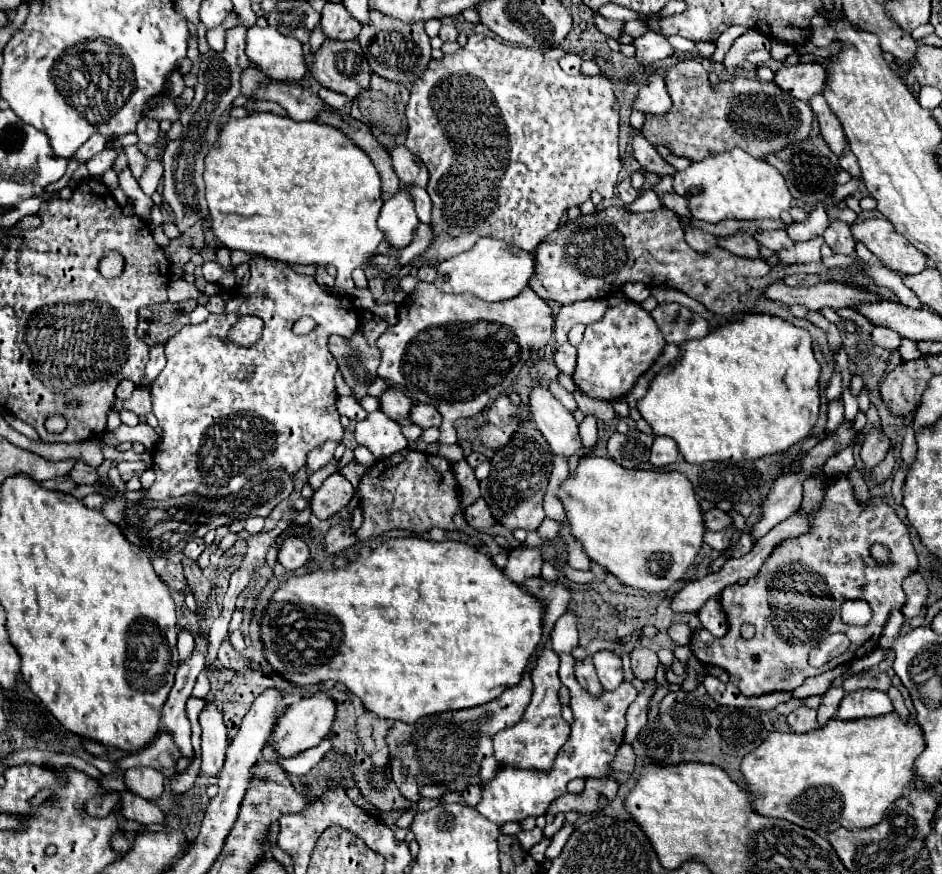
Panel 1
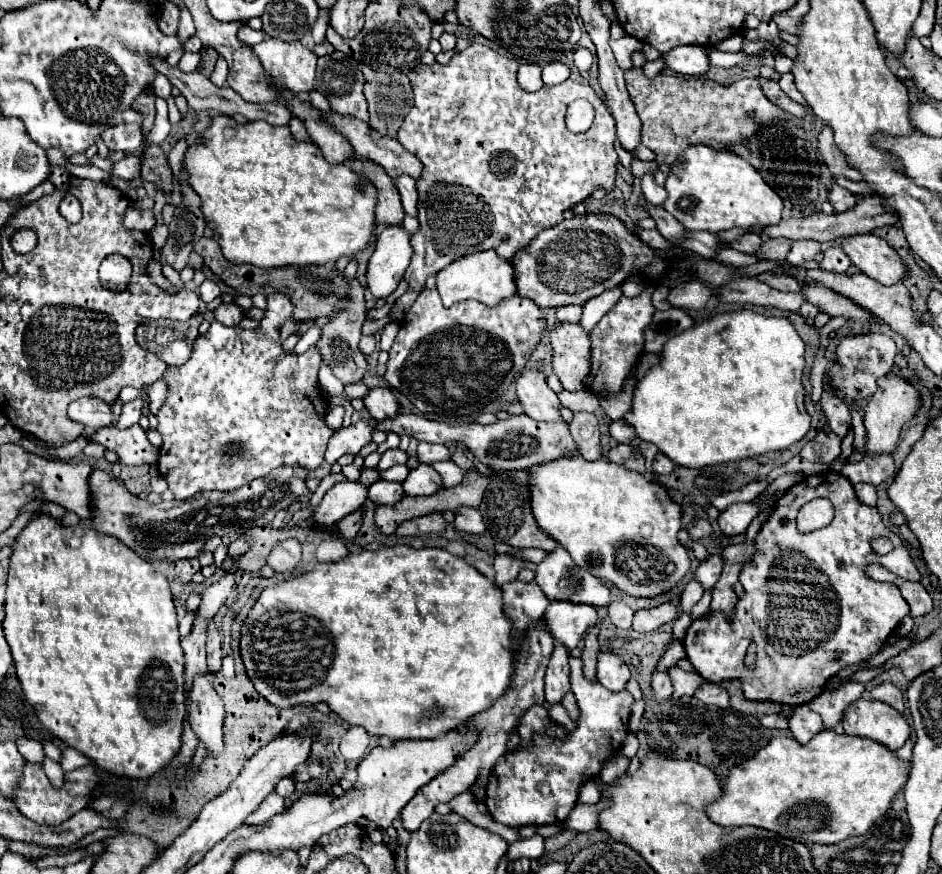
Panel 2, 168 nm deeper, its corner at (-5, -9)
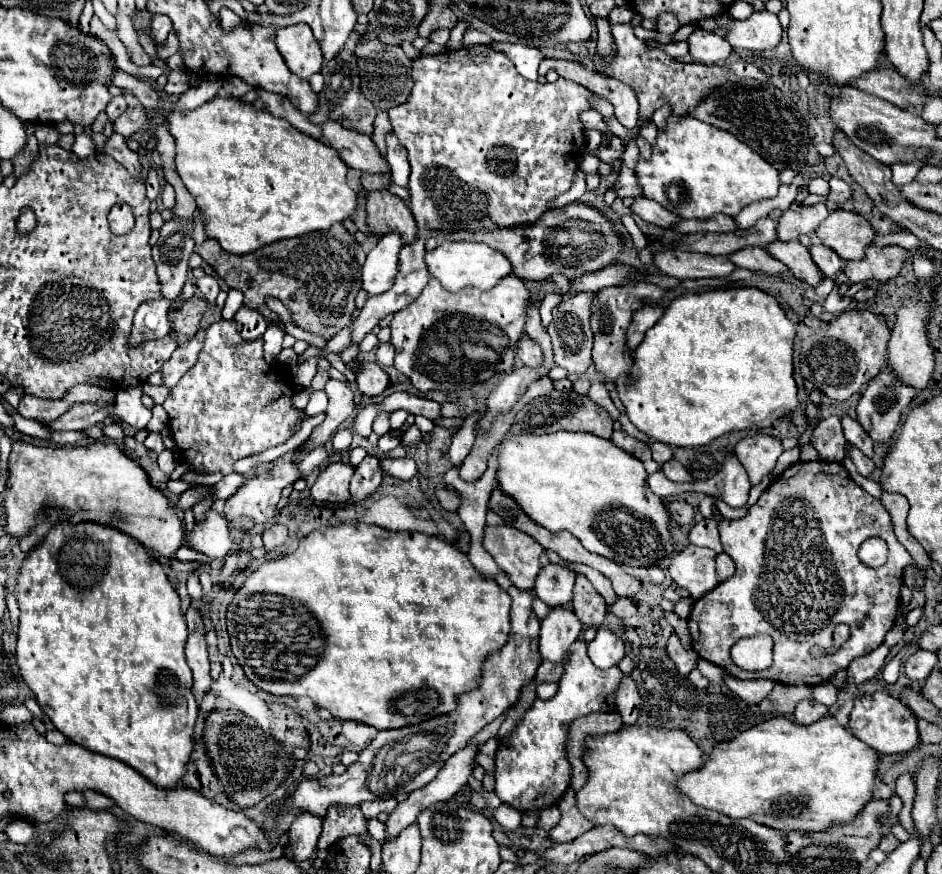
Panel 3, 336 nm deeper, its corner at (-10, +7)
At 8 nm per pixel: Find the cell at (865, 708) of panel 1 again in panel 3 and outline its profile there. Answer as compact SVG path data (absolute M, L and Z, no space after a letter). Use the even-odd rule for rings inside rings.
M884 690L874 694L862 694L856 698L848 730L880 754L904 754L918 744L918 728L914 712L910 712L906 704L902 704L898 698L890 696Z

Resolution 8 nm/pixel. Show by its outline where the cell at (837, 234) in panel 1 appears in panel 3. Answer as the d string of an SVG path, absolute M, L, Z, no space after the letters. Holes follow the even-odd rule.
M816 244L816 246L810 248L810 256L812 256L814 264L818 266L818 270L822 272L824 278L834 278L840 272L842 260L830 248L826 248L822 244Z

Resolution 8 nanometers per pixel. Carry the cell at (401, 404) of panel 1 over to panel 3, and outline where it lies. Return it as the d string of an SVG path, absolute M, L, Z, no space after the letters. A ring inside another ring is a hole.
M362 362L362 364L358 364L358 368L354 370L354 374L356 374L358 390L364 396L378 396L390 384L388 374L376 362Z

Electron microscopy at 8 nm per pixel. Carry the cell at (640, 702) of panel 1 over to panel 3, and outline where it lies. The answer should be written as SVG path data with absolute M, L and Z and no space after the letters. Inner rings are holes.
M672 634L670 640L668 640L668 656L674 660L674 664L678 666L678 672L682 676L688 676L696 668L698 660L700 660L700 656L694 650L686 650L680 644L680 640L678 640L676 634Z

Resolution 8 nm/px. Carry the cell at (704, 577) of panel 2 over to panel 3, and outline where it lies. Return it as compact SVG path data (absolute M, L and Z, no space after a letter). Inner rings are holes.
M688 544L682 552L672 558L668 572L680 588L686 588L690 596L698 600L718 586L714 556L716 552L710 548Z

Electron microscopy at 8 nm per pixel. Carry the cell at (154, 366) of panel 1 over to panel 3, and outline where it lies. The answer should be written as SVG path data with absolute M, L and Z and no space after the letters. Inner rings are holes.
M141 386L118 390L114 408L104 410L104 414L114 412L114 414L118 414L122 418L122 422L134 426L136 430L142 430L142 428L146 428L148 420L152 418L152 412L146 406L142 406L140 396L142 396Z

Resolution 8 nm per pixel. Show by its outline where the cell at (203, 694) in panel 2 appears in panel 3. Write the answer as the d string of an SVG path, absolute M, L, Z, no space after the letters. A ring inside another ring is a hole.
M196 608L186 610L186 624L188 624L188 642L186 642L186 662L194 674L194 694L206 694L212 686L210 678L210 664L208 664L208 652L204 642L204 624L202 616L198 616Z

